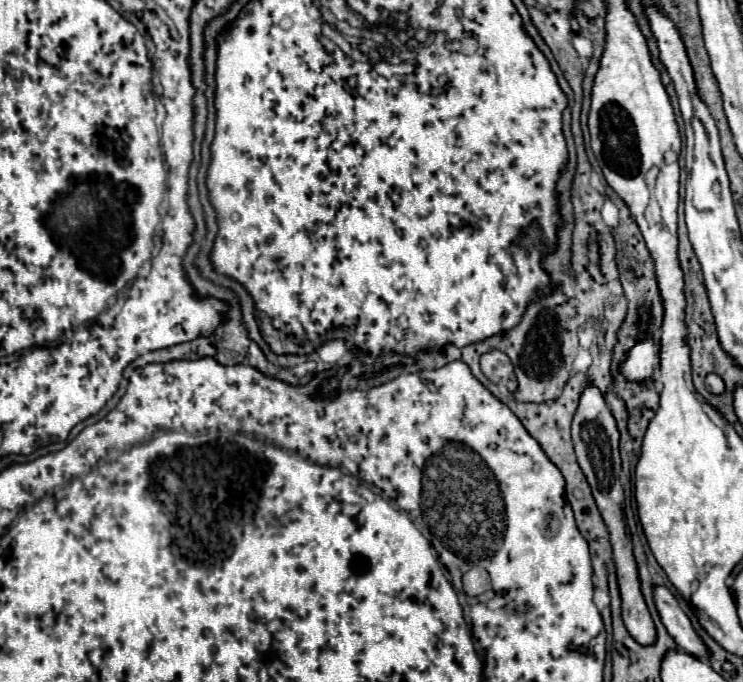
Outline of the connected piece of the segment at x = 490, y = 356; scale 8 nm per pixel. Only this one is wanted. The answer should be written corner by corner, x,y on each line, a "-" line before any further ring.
491,350
481,356
481,370
493,382
505,386
509,392
517,390
517,378
513,372
513,364
507,354
499,350

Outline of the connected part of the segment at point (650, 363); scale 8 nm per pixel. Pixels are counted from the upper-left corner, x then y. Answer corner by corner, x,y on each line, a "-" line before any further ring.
645,334
629,352
621,370
627,376
627,380
639,382
653,376
653,372
657,370
657,360
659,360
659,342

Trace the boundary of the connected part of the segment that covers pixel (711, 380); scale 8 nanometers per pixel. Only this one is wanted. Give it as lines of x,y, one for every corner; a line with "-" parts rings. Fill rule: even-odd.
709,374
709,376
705,378
705,386
707,386
707,390
709,390
711,394
723,394
723,392
725,392
725,382
723,382
717,374

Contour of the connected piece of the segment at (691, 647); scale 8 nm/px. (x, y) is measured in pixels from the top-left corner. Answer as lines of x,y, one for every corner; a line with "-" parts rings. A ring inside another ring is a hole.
665,586
655,588
655,604
657,604
657,610
661,614
661,620
667,628
667,632
673,636
677,646
695,658
709,660
709,656
711,656
709,648
705,646
701,636
695,632
691,620
681,610
675,596

